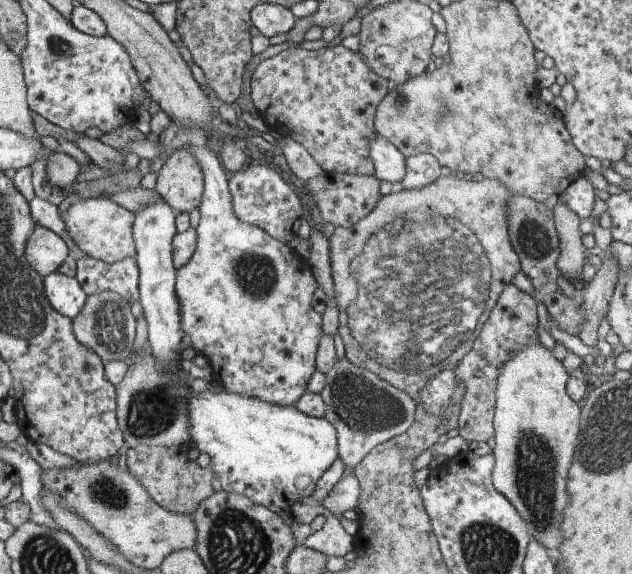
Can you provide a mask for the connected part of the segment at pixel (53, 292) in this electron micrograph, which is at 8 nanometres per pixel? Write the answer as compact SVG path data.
M59 272L45 277L46 297L58 313L72 321L86 306L87 296L76 278L66 277Z

